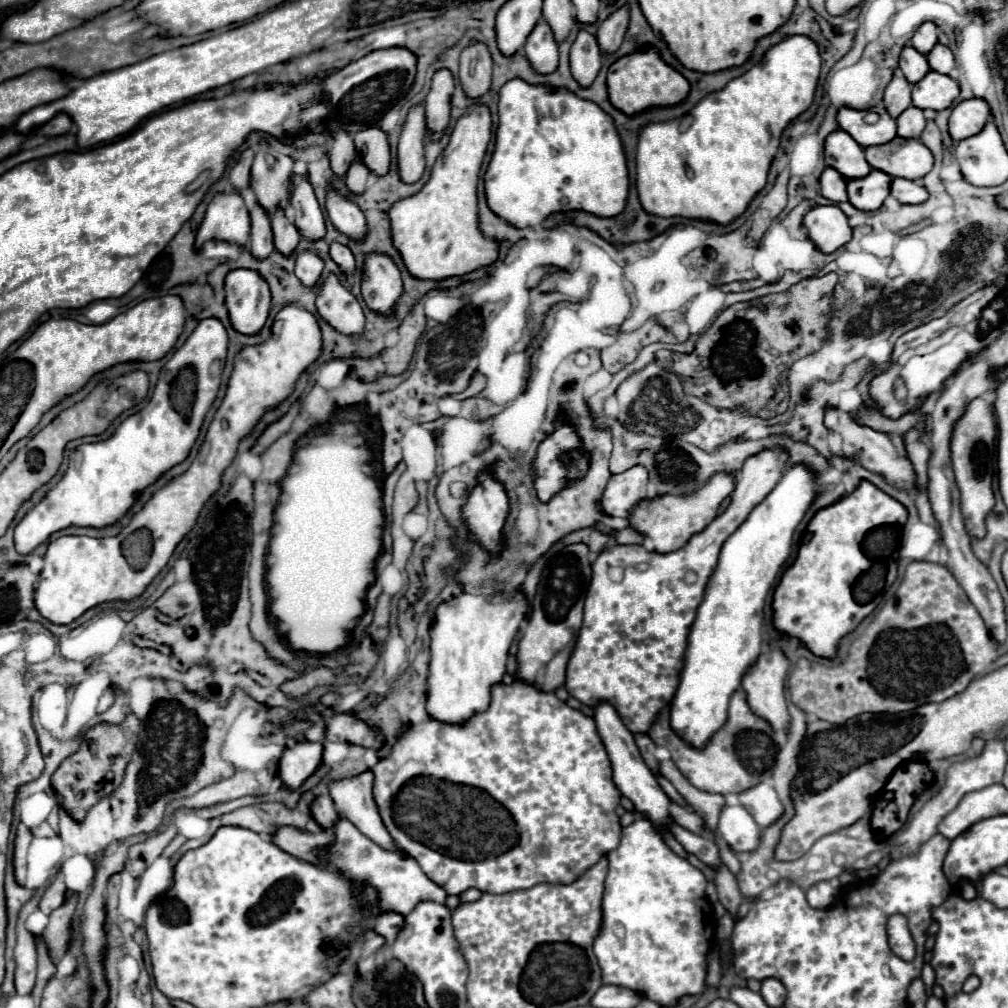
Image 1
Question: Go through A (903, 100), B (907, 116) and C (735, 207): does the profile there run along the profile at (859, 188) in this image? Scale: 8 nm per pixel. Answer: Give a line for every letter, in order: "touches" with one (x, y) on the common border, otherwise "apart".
A: apart
B: apart
C: apart

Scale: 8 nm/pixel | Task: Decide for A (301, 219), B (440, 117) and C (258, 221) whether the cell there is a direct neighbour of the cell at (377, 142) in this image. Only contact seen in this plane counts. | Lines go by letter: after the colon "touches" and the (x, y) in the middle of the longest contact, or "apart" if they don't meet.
A: apart
B: apart
C: apart

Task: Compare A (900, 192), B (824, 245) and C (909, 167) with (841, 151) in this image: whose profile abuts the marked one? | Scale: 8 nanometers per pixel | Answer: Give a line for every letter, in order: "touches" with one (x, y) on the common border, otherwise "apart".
A: apart
B: apart
C: touches (866, 159)

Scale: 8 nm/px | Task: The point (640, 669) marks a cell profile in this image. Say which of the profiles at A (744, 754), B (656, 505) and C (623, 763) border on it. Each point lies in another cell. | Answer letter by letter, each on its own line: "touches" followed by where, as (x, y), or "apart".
A: touches (656, 717)
B: touches (687, 541)
C: touches (618, 714)

